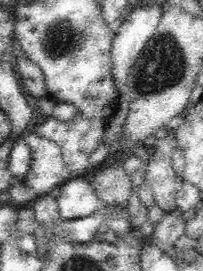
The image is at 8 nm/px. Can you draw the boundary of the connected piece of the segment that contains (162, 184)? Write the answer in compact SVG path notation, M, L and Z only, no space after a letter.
M172 135L157 139L155 152L148 160L147 173L144 177L144 182L151 189L156 205L166 213L177 207L176 193L182 186L182 178L172 167L173 148L175 148L175 139Z

